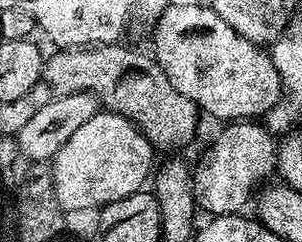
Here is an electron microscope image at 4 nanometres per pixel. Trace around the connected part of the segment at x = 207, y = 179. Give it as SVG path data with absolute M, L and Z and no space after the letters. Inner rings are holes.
M234 120L223 126L226 127L215 136L214 143L192 170L197 209L207 210L210 216L243 213L259 187L269 183L280 166L279 143L265 125L254 120Z

